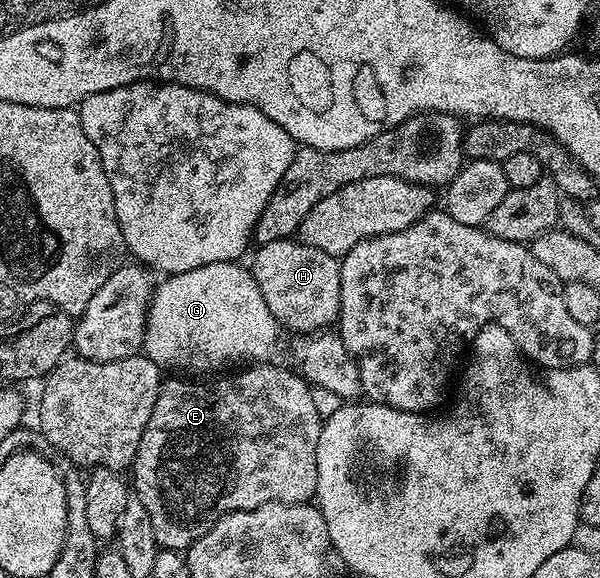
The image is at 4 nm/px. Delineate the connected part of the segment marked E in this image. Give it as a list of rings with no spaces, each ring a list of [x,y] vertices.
[[[255,363],[255,364],[252,364],[252,365],[251,365],[251,366],[250,366],[250,367],[247,367],[247,368],[244,368],[244,369],[243,369],[243,370],[242,370],[242,371],[239,371],[239,372],[243,372],[243,371],[244,371],[244,373],[239,373],[239,374],[237,374],[237,375],[236,375],[236,377],[235,377],[235,378],[231,378],[231,377],[223,377],[223,378],[221,378],[221,379],[220,379],[220,381],[215,381],[215,382],[213,382],[213,383],[212,383],[212,385],[210,385],[210,383],[209,383],[209,382],[207,382],[207,379],[175,379],[175,380],[179,380],[179,381],[171,381],[171,379],[167,379],[167,380],[164,380],[164,382],[163,382],[163,384],[162,384],[162,385],[160,385],[160,387],[159,387],[159,394],[158,394],[158,395],[157,395],[157,403],[153,403],[153,415],[149,415],[149,423],[145,423],[145,431],[144,431],[144,432],[143,432],[143,434],[142,434],[142,435],[141,435],[141,443],[140,443],[140,444],[139,444],[139,446],[138,446],[138,447],[137,447],[137,455],[136,455],[136,456],[135,456],[135,459],[134,459],[134,462],[133,462],[133,470],[134,470],[134,469],[135,469],[135,485],[134,485],[134,481],[133,481],[133,493],[134,493],[134,496],[137,496],[137,497],[139,497],[139,498],[140,498],[140,499],[141,499],[141,503],[145,503],[145,511],[149,511],[149,523],[153,523],[153,535],[154,535],[154,536],[155,536],[155,538],[156,538],[156,539],[157,539],[157,543],[158,543],[158,544],[159,544],[159,545],[160,545],[160,546],[161,546],[161,547],[162,547],[162,548],[163,548],[163,549],[164,549],[164,550],[167,550],[167,551],[186,551],[186,549],[187,549],[187,548],[188,548],[188,547],[190,547],[190,545],[192,545],[192,543],[193,543],[193,542],[195,542],[195,541],[196,541],[196,540],[197,540],[197,539],[201,539],[201,535],[205,535],[205,534],[206,534],[206,533],[208,533],[208,532],[209,532],[209,531],[210,531],[210,530],[211,530],[211,528],[212,528],[212,527],[213,527],[213,523],[217,523],[217,519],[221,519],[221,518],[222,518],[222,517],[223,517],[223,516],[224,516],[224,515],[226,515],[226,513],[236,513],[236,512],[237,512],[237,511],[245,511],[245,510],[246,510],[246,509],[256,509],[256,508],[257,508],[257,507],[261,507],[261,506],[262,506],[262,505],[264,505],[264,504],[265,504],[265,503],[273,503],[273,502],[274,502],[274,501],[276,501],[276,502],[277,502],[277,503],[285,503],[285,504],[286,504],[286,505],[301,505],[301,504],[304,504],[304,503],[307,503],[307,502],[310,502],[310,501],[311,501],[311,500],[312,500],[312,498],[314,498],[314,497],[315,497],[315,496],[316,496],[316,494],[317,494],[317,443],[318,443],[318,442],[319,442],[319,440],[320,440],[320,439],[321,439],[321,431],[322,431],[322,430],[323,430],[323,423],[324,423],[324,418],[323,418],[323,417],[322,417],[322,416],[321,416],[321,413],[320,413],[320,417],[319,417],[319,407],[320,407],[320,408],[321,408],[321,405],[320,405],[320,402],[319,402],[319,401],[318,401],[318,400],[317,400],[317,397],[314,397],[314,395],[313,395],[313,394],[311,394],[311,391],[312,391],[312,392],[313,392],[313,389],[312,389],[312,386],[311,386],[311,385],[310,385],[310,384],[309,384],[309,382],[308,382],[308,380],[307,380],[307,379],[306,379],[306,377],[304,377],[304,376],[302,376],[302,375],[300,375],[300,374],[299,374],[299,373],[298,373],[298,372],[295,372],[295,371],[292,371],[292,373],[290,373],[290,371],[289,371],[289,370],[287,370],[287,369],[282,369],[282,367],[281,367],[281,366],[279,366],[279,365],[271,365],[271,364],[272,364],[272,363]]]

